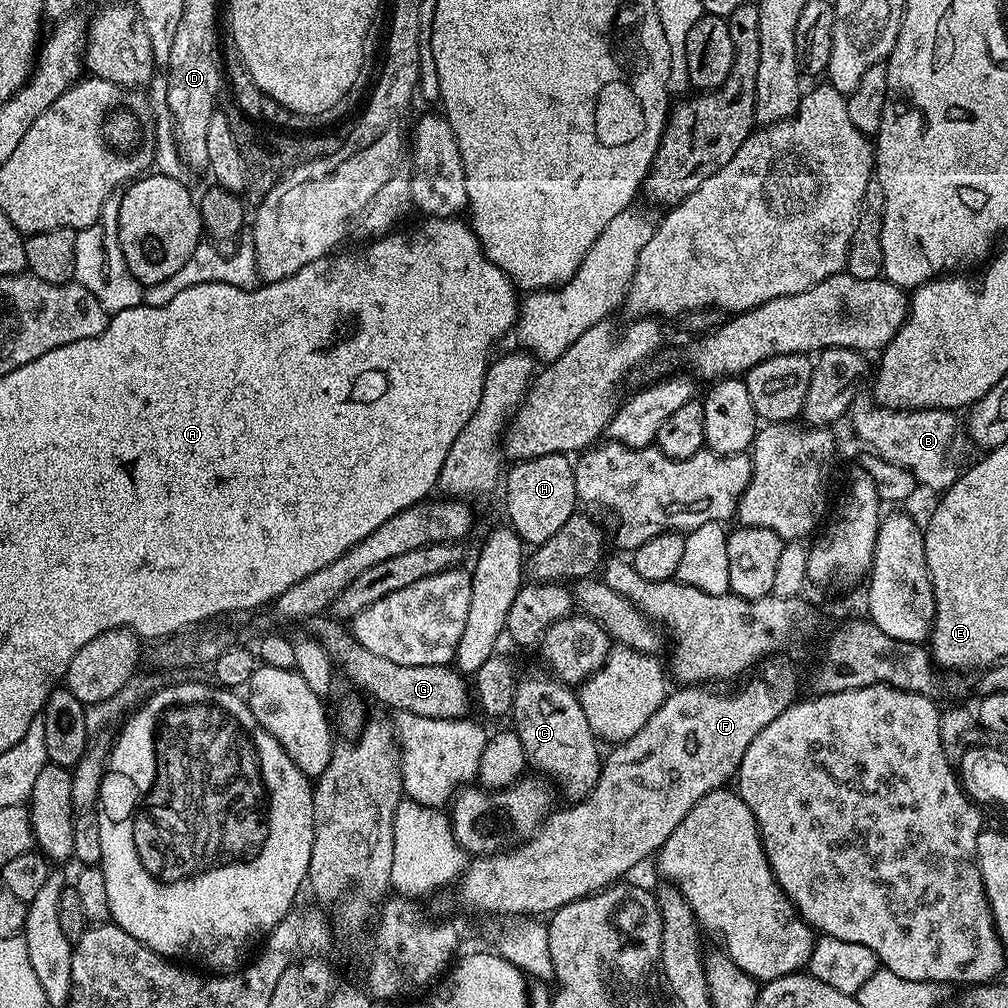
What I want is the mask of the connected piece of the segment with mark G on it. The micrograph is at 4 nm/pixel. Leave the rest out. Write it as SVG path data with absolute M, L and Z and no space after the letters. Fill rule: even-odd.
M315 617L309 631L320 640L328 657L337 667L342 668L347 678L356 686L368 692L380 703L394 712L418 714L419 717L442 718L443 720L463 719L469 712L472 696L463 675L453 667L444 664L430 666L398 666L388 658L366 650L355 637L350 636L343 623L328 617Z

